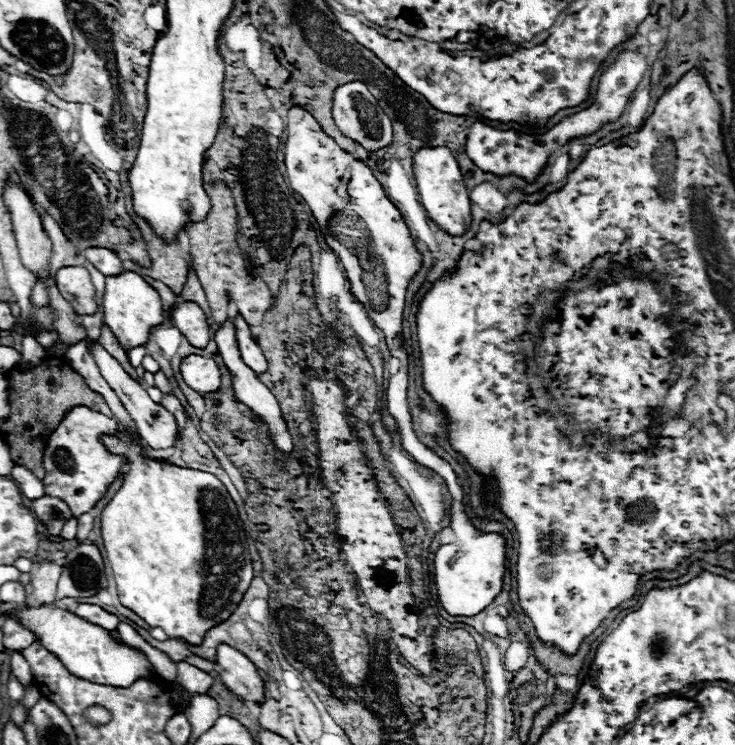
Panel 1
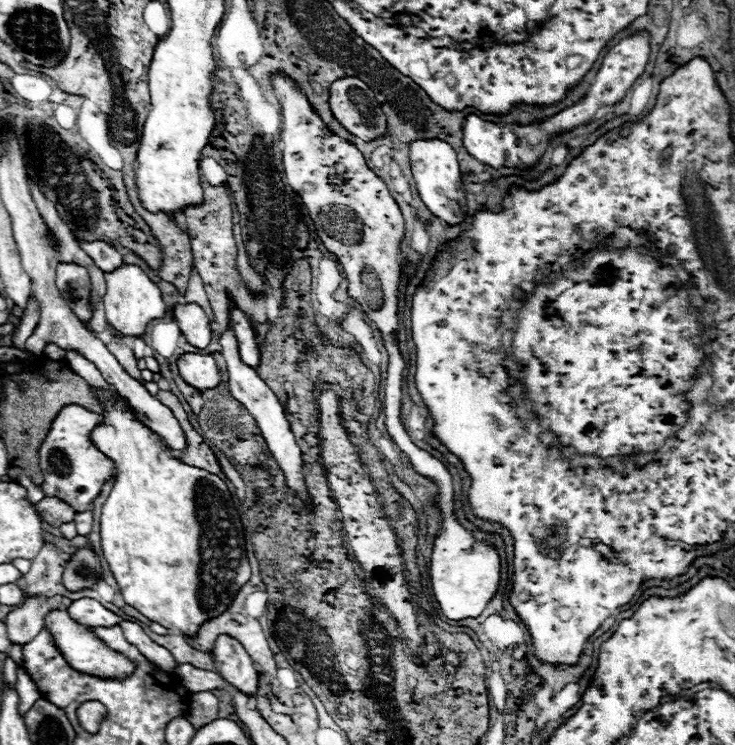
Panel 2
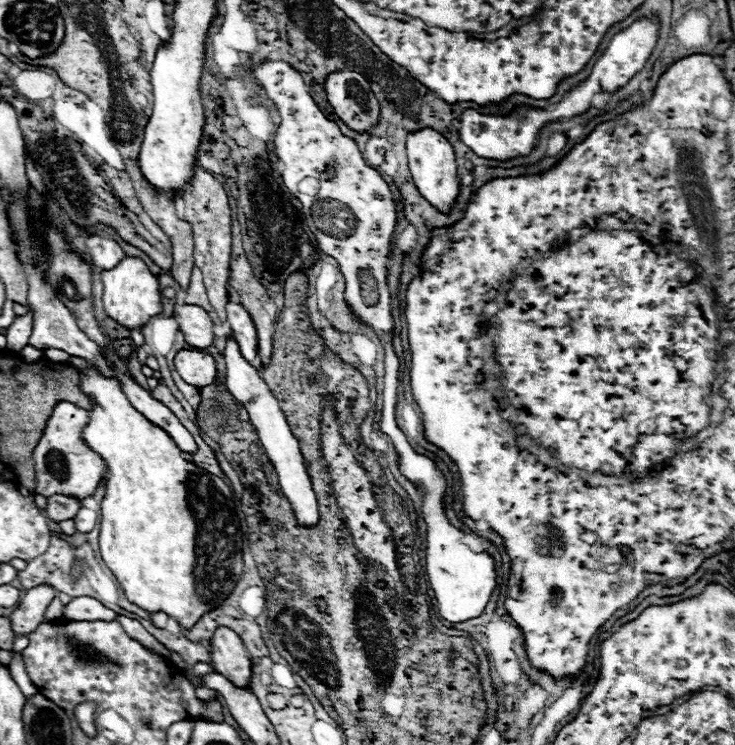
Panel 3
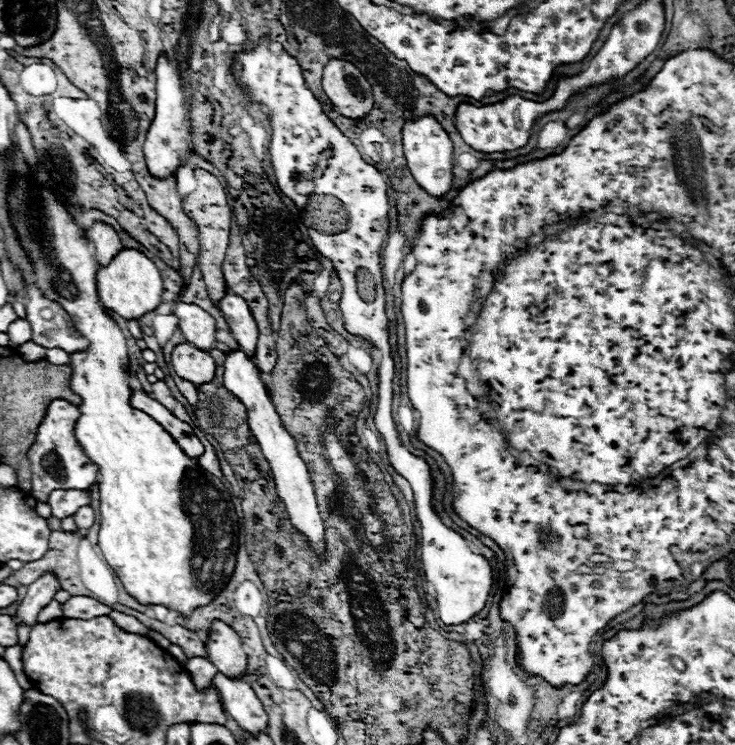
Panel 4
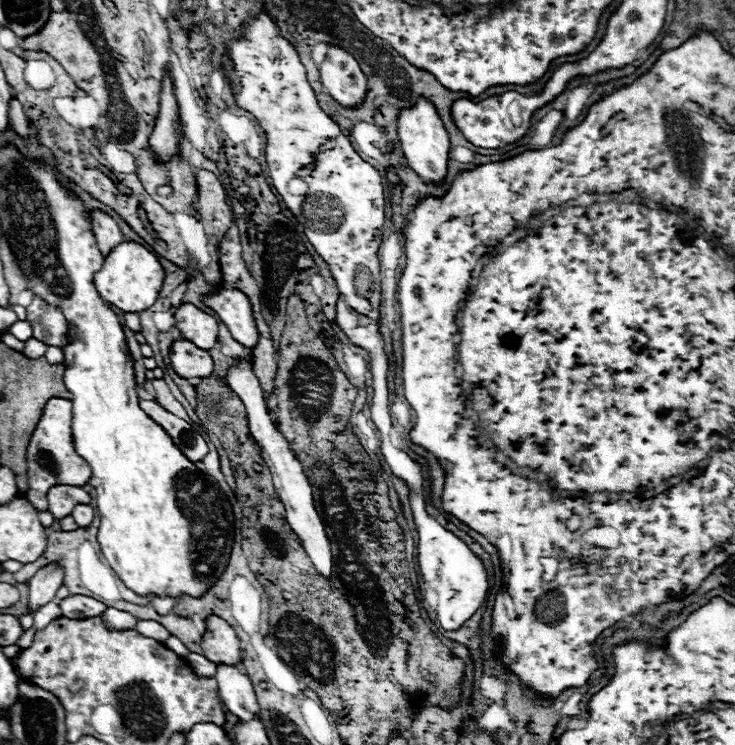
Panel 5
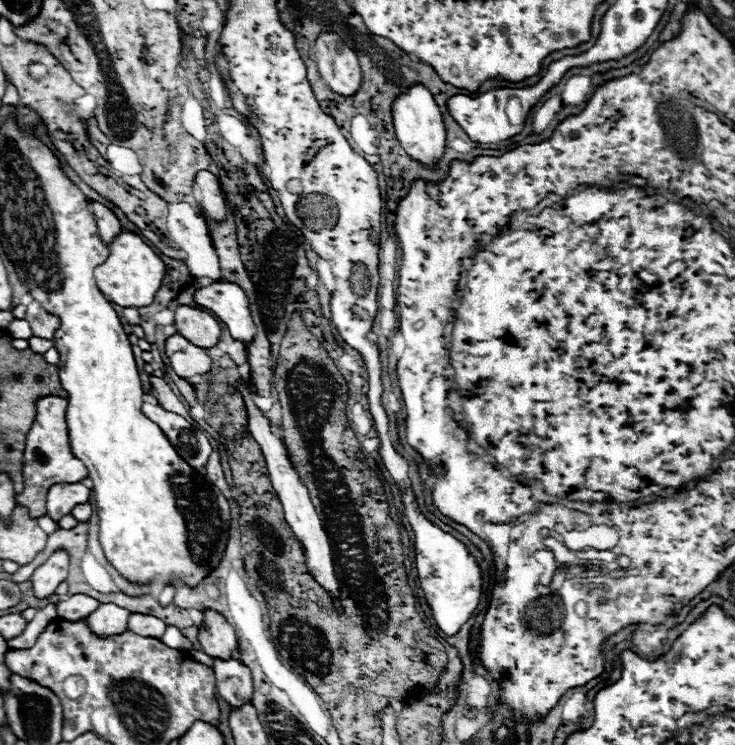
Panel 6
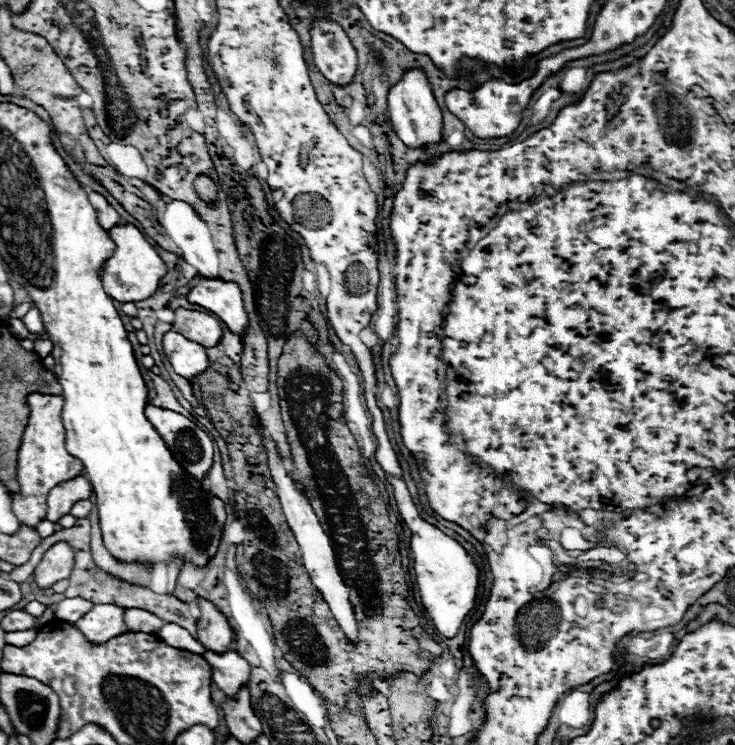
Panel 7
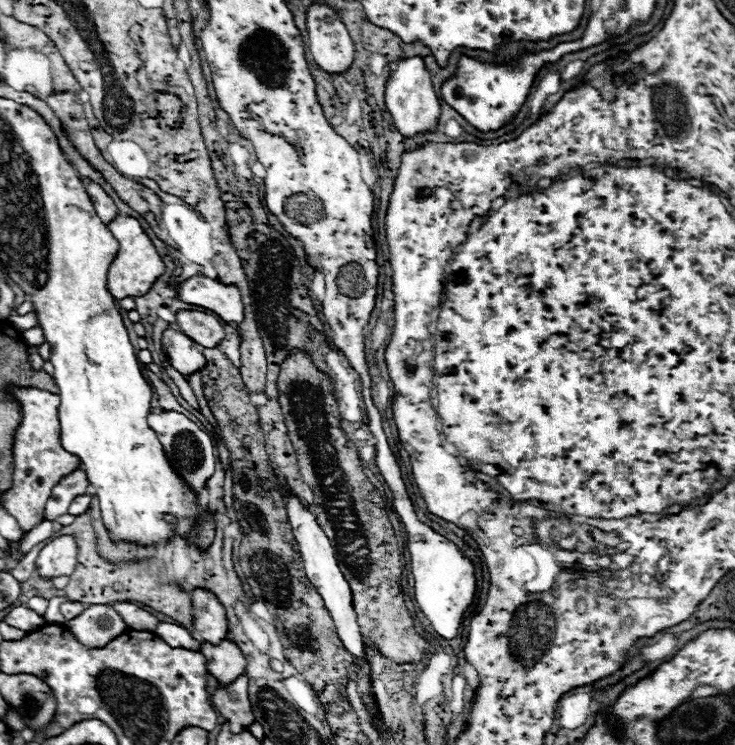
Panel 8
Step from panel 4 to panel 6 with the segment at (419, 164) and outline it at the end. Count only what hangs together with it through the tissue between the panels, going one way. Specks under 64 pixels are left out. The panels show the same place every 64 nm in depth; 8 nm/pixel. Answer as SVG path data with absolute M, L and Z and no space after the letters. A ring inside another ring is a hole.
M412 86L410 90L406 90L402 96L396 98L392 106L392 118L396 138L400 140L406 154L412 160L420 162L424 168L434 168L440 162L446 148L446 128L442 122L442 114L430 92L426 92L426 88L422 86Z

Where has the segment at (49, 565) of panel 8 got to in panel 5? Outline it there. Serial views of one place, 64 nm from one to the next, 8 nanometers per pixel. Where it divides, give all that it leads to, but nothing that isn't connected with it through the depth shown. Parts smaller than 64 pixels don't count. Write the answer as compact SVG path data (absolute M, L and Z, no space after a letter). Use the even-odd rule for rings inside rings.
M60 566L42 568L36 572L36 576L32 576L32 586L28 594L30 612L36 612L40 606L48 604L56 596L58 588L62 586L62 578L64 578L64 570Z

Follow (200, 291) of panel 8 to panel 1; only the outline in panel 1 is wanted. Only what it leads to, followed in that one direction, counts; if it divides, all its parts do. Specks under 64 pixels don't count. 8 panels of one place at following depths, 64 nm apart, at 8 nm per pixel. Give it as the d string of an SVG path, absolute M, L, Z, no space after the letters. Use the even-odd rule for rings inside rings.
M240 314L234 318L234 328L236 328L236 340L238 340L238 348L240 348L242 360L256 374L264 374L268 370L268 360L266 360L264 352L260 350L258 342L254 340L254 336L250 332L250 326L244 322L244 318Z

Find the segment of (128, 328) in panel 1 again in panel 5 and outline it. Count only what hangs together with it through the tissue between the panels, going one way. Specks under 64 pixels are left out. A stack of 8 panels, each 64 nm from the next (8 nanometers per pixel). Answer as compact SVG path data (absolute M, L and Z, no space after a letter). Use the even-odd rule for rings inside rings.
M120 242L118 248L114 248L114 252L110 252L110 256L106 258L102 270L94 274L94 284L106 304L116 306L122 312L138 314L142 310L148 310L158 300L164 284L164 270L148 248L136 242Z

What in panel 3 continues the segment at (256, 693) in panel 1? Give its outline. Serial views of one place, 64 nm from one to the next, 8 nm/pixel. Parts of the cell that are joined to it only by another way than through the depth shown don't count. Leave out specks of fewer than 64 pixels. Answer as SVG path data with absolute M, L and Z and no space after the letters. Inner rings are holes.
M218 628L212 638L210 652L212 652L212 666L216 668L218 674L226 676L238 688L250 686L252 660L236 632L228 628Z

